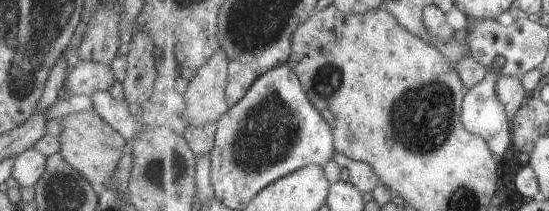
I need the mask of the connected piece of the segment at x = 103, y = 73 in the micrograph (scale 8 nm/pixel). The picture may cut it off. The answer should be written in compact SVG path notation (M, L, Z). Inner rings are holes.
M81 61L69 70L64 80L70 96L74 94L91 95L94 91L109 90L113 85L113 72L110 65L94 62Z

